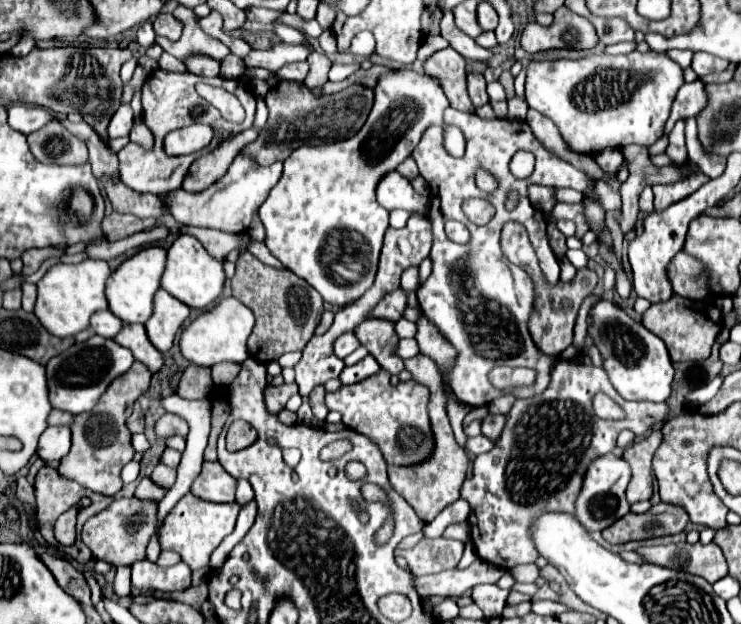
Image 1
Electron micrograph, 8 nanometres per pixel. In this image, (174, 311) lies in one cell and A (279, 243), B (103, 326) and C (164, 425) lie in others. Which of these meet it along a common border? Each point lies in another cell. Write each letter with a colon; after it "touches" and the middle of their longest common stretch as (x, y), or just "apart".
A: apart
B: apart
C: apart

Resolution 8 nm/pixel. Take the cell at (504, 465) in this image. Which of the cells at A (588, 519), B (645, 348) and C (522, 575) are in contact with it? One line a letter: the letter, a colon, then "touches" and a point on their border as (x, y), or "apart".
A: touches (583, 478)
B: touches (624, 397)
C: touches (522, 564)

